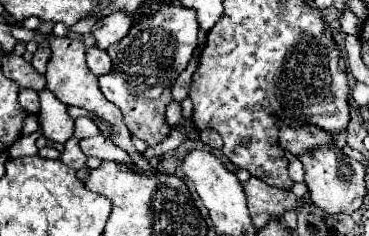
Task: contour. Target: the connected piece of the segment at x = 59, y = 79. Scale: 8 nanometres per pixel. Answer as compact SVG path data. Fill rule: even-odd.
M48 33L48 35L44 35L44 37L46 37L48 49L50 49L50 61L48 61L48 71L46 71L46 81L48 81L46 85L50 87L50 91L52 91L60 101L64 101L66 105L76 105L76 107L84 107L84 109L88 109L88 111L94 111L100 119L104 119L106 123L110 123L110 125L114 127L114 133L116 133L116 137L114 137L112 141L114 141L118 147L122 147L124 151L128 151L128 153L132 155L134 165L138 165L138 167L144 169L144 171L150 171L150 169L152 169L150 163L142 159L142 155L134 149L134 145L132 145L132 141L130 141L130 131L128 131L128 127L126 127L124 121L122 121L122 111L102 95L102 91L100 91L100 87L98 87L98 77L88 71L86 59L84 59L84 43L82 43L80 39L56 37L56 35L52 35L52 33Z

